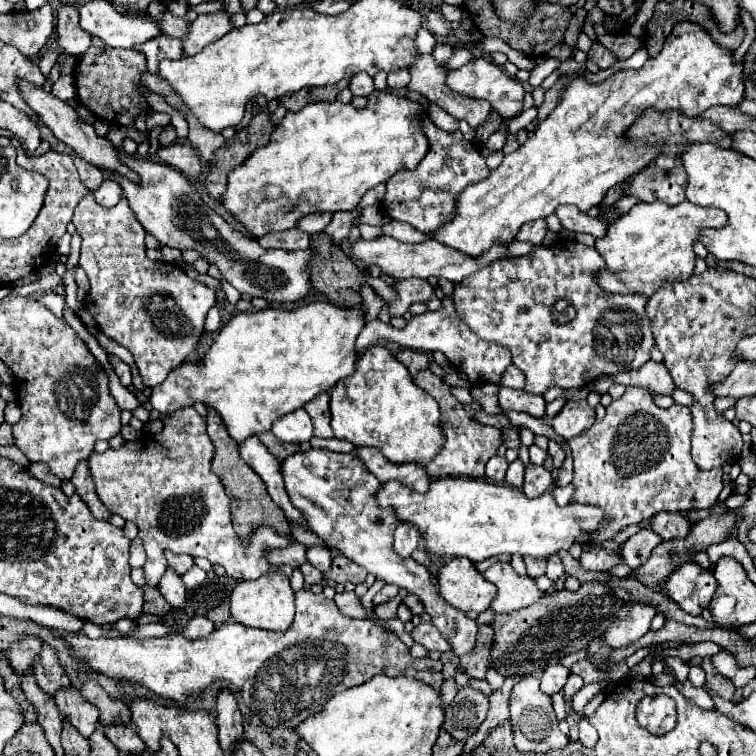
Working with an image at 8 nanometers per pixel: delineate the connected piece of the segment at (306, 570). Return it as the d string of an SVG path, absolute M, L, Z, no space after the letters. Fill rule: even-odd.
M303 563L301 573L305 575L305 583L309 583L309 585L313 585L313 583L321 583L321 579L323 579L323 573L317 571L315 567L311 567L311 563Z

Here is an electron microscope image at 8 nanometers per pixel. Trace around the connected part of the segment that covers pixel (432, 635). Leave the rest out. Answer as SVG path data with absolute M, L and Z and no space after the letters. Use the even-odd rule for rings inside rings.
M421 623L413 629L411 637L415 639L415 643L423 645L427 651L437 651L437 653L447 653L451 651L451 645L441 637L439 629L433 623Z

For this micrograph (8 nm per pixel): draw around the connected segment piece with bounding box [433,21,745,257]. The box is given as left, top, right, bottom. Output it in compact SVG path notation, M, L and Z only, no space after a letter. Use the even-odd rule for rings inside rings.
M679 23L673 27L659 55L647 59L641 69L615 71L601 83L591 83L585 79L585 75L575 77L565 89L559 105L549 113L547 119L539 123L533 137L529 137L515 153L505 155L503 163L491 171L487 179L469 185L457 197L455 219L435 231L433 239L477 257L493 243L511 243L523 223L549 217L559 205L575 205L579 211L587 211L589 207L599 205L611 187L639 173L659 155L661 147L627 139L629 127L647 107L655 111L675 110L687 116L698 116L713 105L737 107L743 101L743 91L743 59L733 63L733 51L719 47L697 23Z

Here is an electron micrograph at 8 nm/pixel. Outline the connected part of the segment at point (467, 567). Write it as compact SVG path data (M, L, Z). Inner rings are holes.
M451 559L439 569L437 579L439 595L469 619L477 619L477 615L489 609L495 599L495 585L487 581L469 559Z

